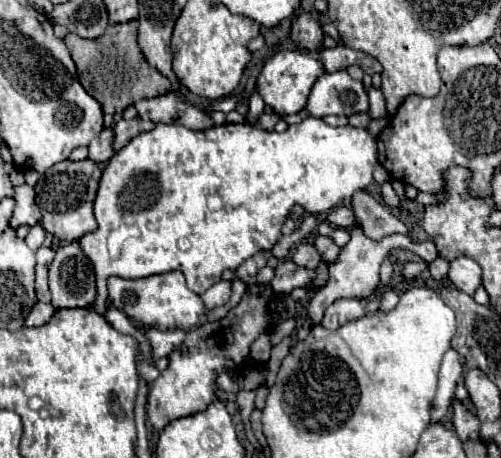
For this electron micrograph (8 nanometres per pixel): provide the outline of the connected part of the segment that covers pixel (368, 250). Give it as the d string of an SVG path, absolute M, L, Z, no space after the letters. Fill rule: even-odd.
M354 226L352 228L352 238L342 248L342 252L338 256L338 262L336 264L330 264L330 280L328 280L328 284L322 290L318 290L316 296L310 300L308 316L310 316L312 324L318 326L322 322L322 316L324 316L326 306L330 306L338 298L368 298L368 296L372 296L378 290L378 286L380 286L380 280L378 280L380 264L382 264L384 256L388 256L388 252L392 248L410 250L419 255L423 260L426 260L427 263L432 262L438 256L438 251L433 240L415 243L408 236L394 234L394 236L386 236L382 240L374 242L374 240L366 238L358 226Z

